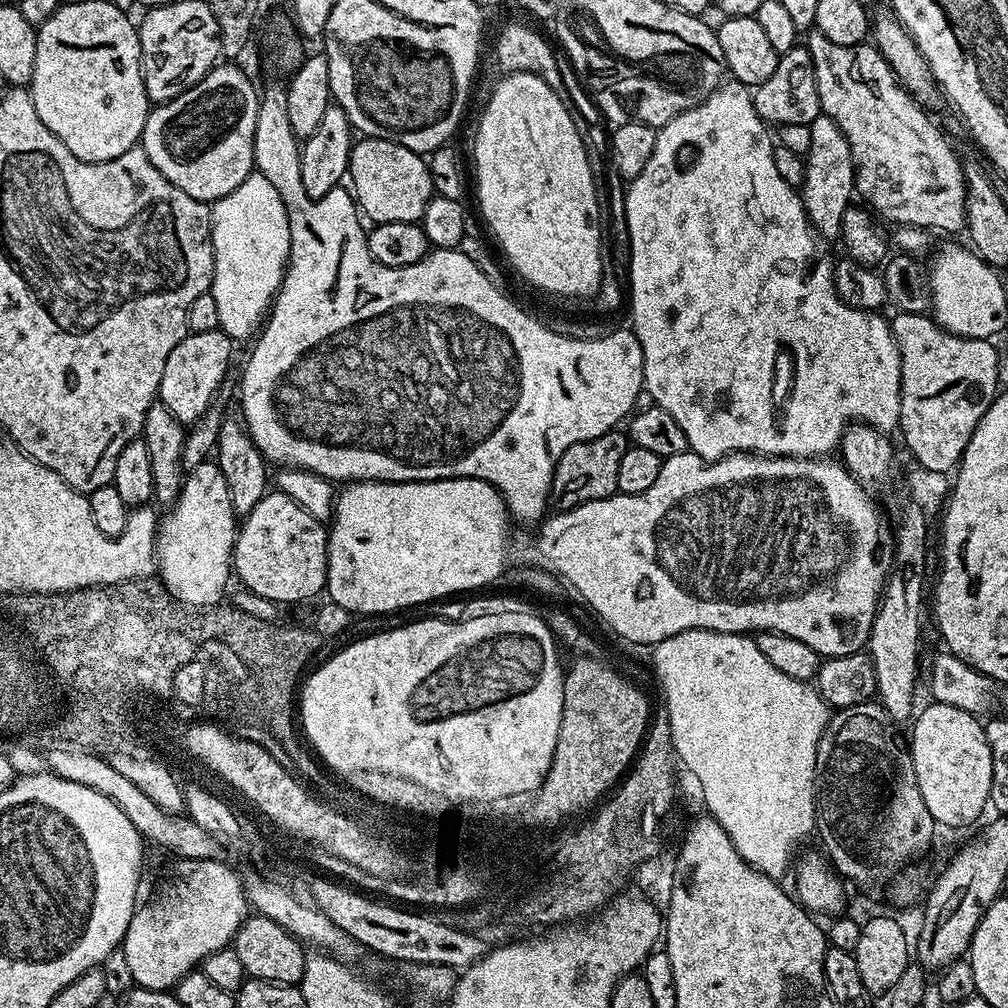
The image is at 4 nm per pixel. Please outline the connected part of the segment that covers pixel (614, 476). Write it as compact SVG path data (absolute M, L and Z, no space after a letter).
M620 430L570 446L562 454L552 475L551 507L556 510L577 508L586 502L598 502L607 496L617 495L618 465L622 463L622 454L626 454L628 447L630 441Z

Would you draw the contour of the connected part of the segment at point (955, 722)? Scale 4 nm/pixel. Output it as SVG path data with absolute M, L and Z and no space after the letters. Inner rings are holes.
M929 703L929 708L919 709L912 728L910 755L922 802L930 810L937 825L964 828L972 824L989 807L992 759L986 742L984 724L973 713L958 710L958 706Z

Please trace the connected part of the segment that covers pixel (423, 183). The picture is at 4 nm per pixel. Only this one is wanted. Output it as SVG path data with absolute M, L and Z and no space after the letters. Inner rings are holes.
M365 136L353 143L350 162L348 163L347 179L352 180L350 191L361 213L367 219L369 216L373 225L385 224L386 222L417 223L424 217L426 206L434 195L427 159L421 153L406 150L406 146L402 146L398 142L390 142L386 138Z

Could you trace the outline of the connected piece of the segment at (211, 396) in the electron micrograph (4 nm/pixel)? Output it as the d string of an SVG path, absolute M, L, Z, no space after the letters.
M214 331L206 334L197 332L186 335L166 358L166 370L162 370L162 382L158 393L159 403L164 404L174 418L185 426L191 426L206 414L216 398L216 392L225 383L228 363L232 360L234 342L225 332Z

